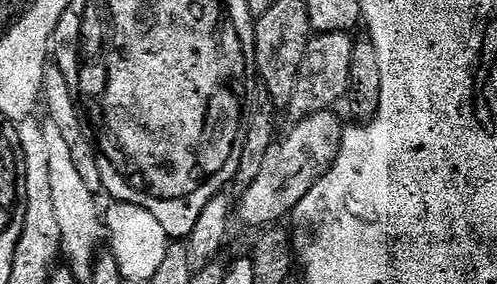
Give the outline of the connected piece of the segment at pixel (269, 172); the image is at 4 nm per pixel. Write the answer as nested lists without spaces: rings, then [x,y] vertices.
[[[336,111],[316,112],[303,120],[298,120],[285,137],[278,139],[267,150],[263,158],[262,169],[255,182],[251,183],[245,193],[239,196],[241,205],[236,205],[235,212],[241,215],[245,224],[256,230],[276,225],[288,217],[293,208],[303,200],[307,190],[329,169],[341,145],[343,123],[336,116]]]

